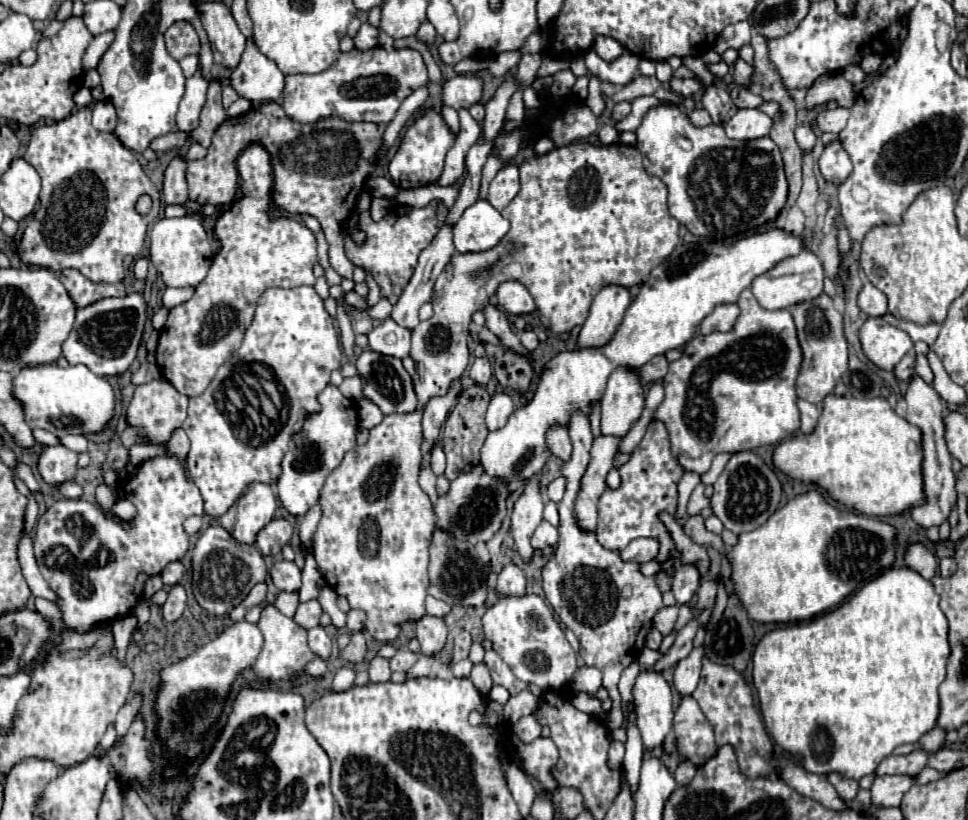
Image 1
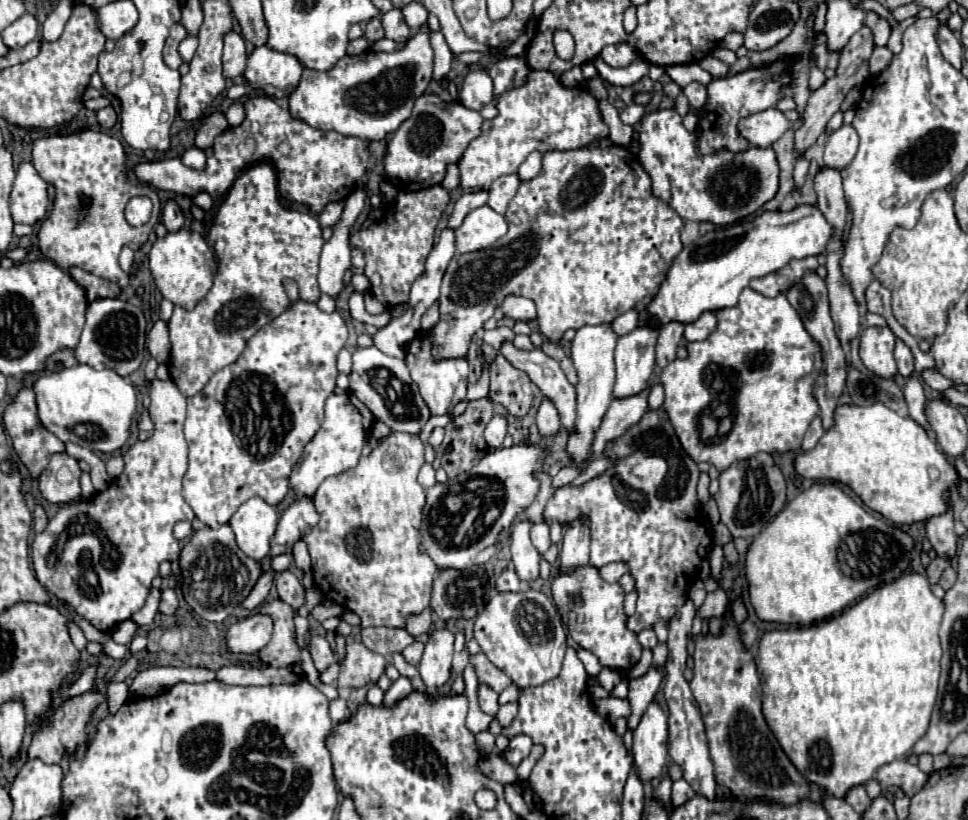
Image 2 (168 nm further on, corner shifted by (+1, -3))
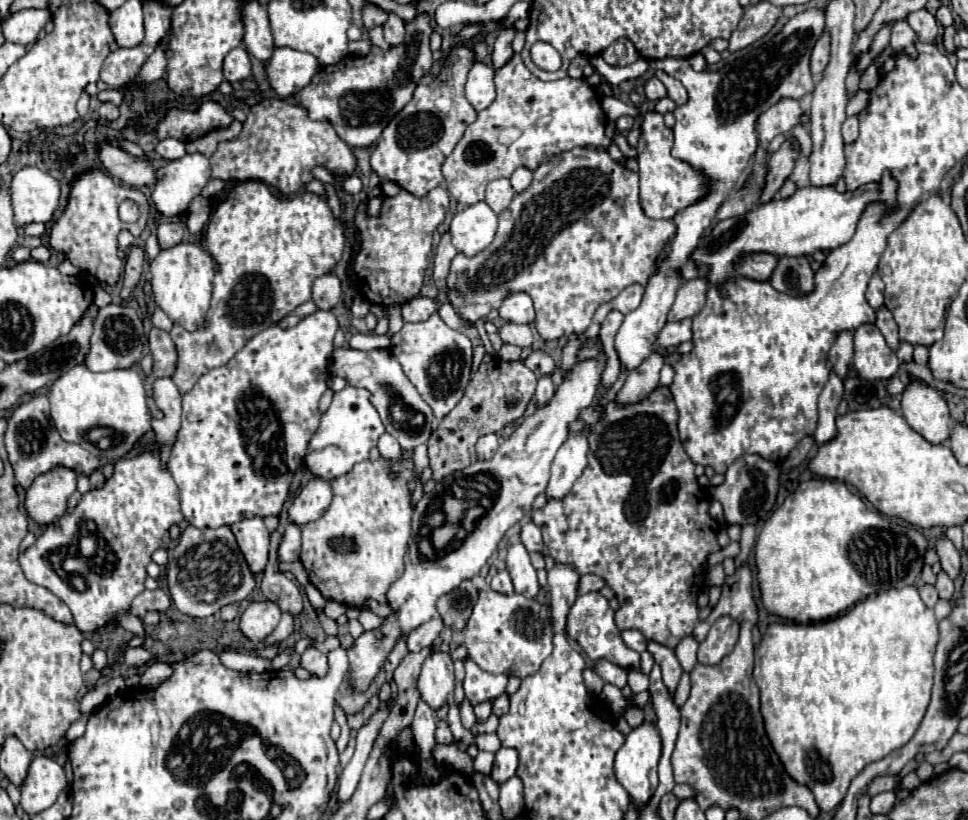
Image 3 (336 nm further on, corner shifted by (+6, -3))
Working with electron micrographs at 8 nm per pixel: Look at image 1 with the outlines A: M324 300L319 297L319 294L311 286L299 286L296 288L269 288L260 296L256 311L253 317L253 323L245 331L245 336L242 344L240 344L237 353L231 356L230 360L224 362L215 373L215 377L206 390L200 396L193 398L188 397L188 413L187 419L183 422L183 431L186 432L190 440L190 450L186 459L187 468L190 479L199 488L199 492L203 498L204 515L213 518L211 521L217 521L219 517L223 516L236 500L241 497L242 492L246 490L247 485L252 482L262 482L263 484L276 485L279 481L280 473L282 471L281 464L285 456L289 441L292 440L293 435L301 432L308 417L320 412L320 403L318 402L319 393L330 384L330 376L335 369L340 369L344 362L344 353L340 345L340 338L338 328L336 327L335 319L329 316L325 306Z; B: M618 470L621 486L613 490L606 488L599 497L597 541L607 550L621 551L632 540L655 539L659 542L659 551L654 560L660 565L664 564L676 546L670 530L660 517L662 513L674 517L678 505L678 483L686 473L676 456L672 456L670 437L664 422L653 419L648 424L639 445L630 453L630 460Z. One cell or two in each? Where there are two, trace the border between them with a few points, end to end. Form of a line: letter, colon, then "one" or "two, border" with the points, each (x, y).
A: one
B: one

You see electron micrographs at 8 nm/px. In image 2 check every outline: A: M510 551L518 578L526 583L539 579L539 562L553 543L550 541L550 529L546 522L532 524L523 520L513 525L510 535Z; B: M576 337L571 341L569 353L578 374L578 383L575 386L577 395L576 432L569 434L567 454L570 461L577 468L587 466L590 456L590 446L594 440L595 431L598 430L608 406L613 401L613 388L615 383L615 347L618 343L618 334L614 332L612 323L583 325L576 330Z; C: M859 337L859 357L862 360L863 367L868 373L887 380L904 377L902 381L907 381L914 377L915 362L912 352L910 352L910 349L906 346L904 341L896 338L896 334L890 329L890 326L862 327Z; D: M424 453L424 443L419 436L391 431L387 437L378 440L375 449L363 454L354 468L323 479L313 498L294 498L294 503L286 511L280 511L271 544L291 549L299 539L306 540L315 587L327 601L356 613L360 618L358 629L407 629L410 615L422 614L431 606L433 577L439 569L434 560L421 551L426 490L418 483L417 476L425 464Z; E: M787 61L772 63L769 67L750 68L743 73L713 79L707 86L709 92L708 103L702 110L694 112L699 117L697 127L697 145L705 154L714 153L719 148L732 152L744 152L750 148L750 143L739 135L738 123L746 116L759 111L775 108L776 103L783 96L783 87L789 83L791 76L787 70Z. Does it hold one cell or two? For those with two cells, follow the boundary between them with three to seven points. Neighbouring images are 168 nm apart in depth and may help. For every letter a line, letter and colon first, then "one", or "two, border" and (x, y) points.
A: two, border (532, 524), (529, 531), (530, 541), (541, 555)
B: one
C: two, border (896, 338), (893, 356), (898, 376)
D: two, border (313, 498), (312, 502), (318, 519), (303, 538)
E: one

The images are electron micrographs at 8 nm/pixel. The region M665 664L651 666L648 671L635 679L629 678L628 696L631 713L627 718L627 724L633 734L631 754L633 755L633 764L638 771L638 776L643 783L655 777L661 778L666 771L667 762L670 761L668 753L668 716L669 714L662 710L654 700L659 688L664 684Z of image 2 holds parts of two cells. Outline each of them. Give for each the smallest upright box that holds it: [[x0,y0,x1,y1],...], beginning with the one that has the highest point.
[[627,664,665,731],[631,700,670,784]]

